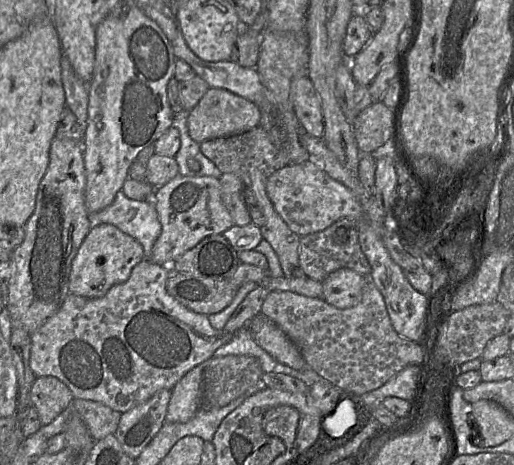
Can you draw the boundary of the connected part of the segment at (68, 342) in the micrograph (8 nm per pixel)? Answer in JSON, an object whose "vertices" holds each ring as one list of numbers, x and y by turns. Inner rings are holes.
{"vertices":[[143,259,132,269,129,278,125,282,112,286,103,297,85,298,69,293,57,313,48,318,35,332,30,334,30,368,33,373,36,377,54,376,68,386,74,398,100,402,121,414,146,402,162,389,172,390,187,372,213,357,214,352,228,343,233,335,224,332,224,329,214,329,206,315,191,311,173,298,166,290,168,278,169,271,167,269]]}

